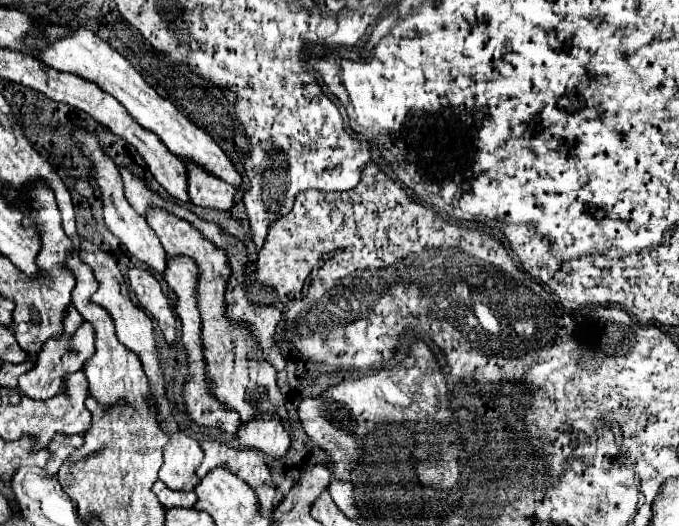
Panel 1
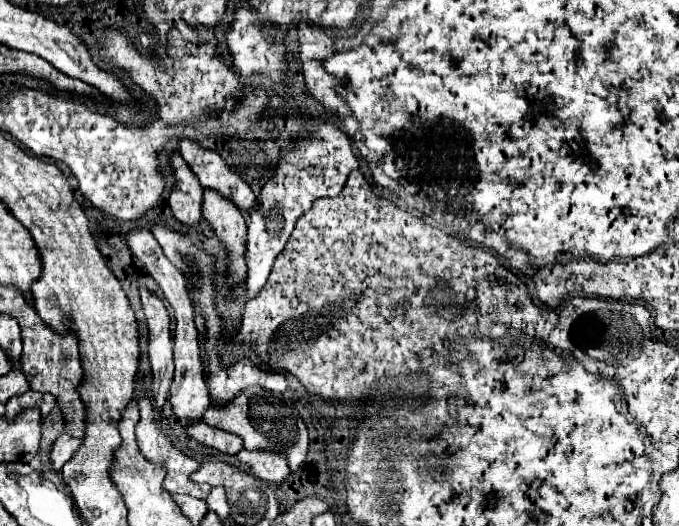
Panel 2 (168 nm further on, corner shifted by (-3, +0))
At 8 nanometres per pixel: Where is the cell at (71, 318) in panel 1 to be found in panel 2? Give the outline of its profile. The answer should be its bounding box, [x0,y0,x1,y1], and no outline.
[50,432,82,470]

